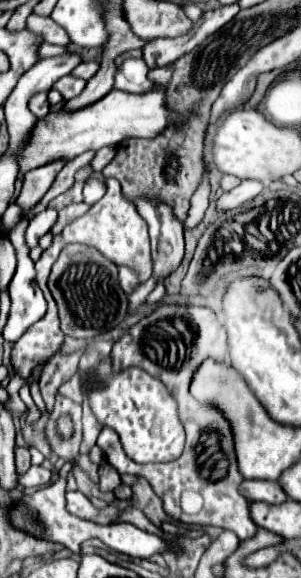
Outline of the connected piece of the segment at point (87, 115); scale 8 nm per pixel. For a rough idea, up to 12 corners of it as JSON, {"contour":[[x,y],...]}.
{"contour":[[160,90],[38,120],[20,170],[182,122]]}

